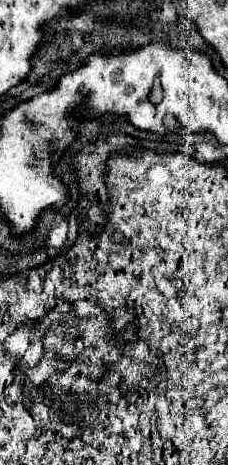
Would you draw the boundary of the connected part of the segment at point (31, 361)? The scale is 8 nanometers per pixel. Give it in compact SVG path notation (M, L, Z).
M43 338L41 340L33 340L31 344L29 344L29 350L27 350L27 354L25 354L25 360L19 364L19 368L17 368L17 372L23 372L25 368L35 368L37 366L37 362L41 360L41 356L43 356Z

